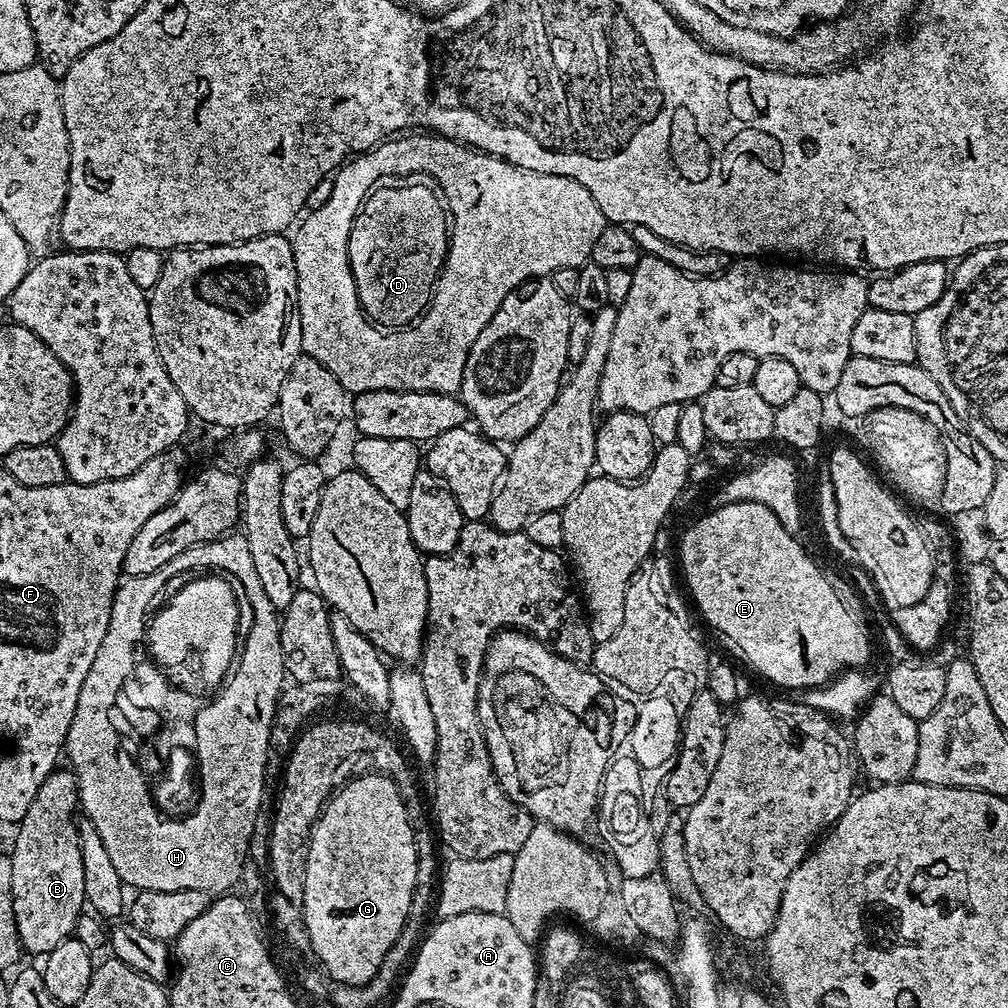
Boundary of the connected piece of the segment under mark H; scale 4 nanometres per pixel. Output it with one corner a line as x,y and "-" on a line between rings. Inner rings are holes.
225,534
214,541
206,541
203,544
195,544
195,546
188,548
187,552
176,554
174,558
170,558
170,562
164,563
158,570
151,572
148,575
136,575
125,577
120,584
117,585
117,590
112,598
111,613
109,614
109,622
107,623
107,630
98,650
94,656
90,671
83,679
82,688
78,692
78,699
74,708
73,721
70,724
70,730
67,732
65,740
65,753
70,762
71,771
76,776
77,799
79,807
82,809
83,815
92,820
93,826
97,828
98,834
101,835
102,842
105,843
105,848
110,854
110,860
120,878
125,885
133,887
135,890
184,890
186,888
194,888
207,892
209,894
224,894
229,890
235,889
240,882
240,871
244,865
244,857
248,854
248,843
250,842
250,834
254,830
254,818
262,811
260,804
264,800
264,780
266,781
266,769
268,767
268,743
270,736
264,736
264,728
270,728
272,725
272,715
276,709
276,700
280,697
280,689
285,687
286,676
276,676
276,668
285,668
284,660
276,660
276,651
280,649
280,622
278,619
277,609
272,607
270,598
266,598
266,590
262,590
262,582
258,582
258,574
254,570
254,562
250,559
250,546
246,546
246,538
242,534
-
194,568
216,568
218,570
226,570
229,572
229,577
232,580
244,583
244,588
248,588
248,596
252,596
252,604
256,604
256,632
252,632
252,640
248,640
248,660
244,660
244,668
248,668
248,672
240,672
240,680
236,680
236,684
225,683
219,689
219,692
224,696
224,700
213,699
211,703
216,707
216,716
220,716
220,720
208,720
208,732
204,732
204,716
196,716
196,720
200,723
200,728
194,733
194,740
196,740
196,748
194,747
194,756
198,761
198,799
195,801
194,807
187,813
189,814
185,820
176,820
180,818
165,818
160,809
154,803
153,793
150,791
150,784
144,781
144,776
140,773
140,768
135,763
137,762
133,757
126,754
119,754
114,750
114,734
110,725
107,722
106,708
110,705
115,690
118,689
124,680
129,679
133,675
132,672
132,655
136,652
136,643
140,644
145,639
145,629
148,620
146,612
155,600
158,592
168,583
172,578
180,575
186,570
-
252,656
260,656
260,660
256,660
256,664
252,664
-
224,716
260,716
260,720
224,720
-
240,728
252,728
252,732
260,732
260,736
248,736
248,732
244,732
244,736
240,736

